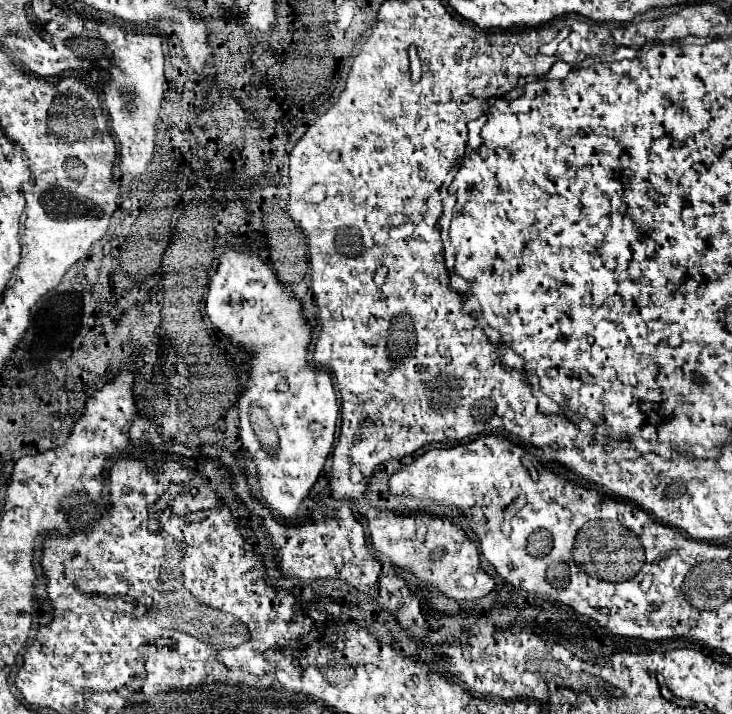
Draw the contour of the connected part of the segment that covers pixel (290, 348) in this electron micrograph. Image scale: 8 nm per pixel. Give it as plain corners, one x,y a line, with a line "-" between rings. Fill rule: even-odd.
225,246
219,258
217,273
211,281
215,281
215,293
211,291
213,285
209,283
209,295
205,299
205,311
211,323
229,337
234,347
241,348
254,357
247,361
249,385
239,399
243,447
255,463
259,493
267,509
285,521
293,521
301,509
301,503
307,499
311,487
315,485
335,441
339,405
331,377
327,371
315,371
313,367
307,367
311,327
301,313
301,305
295,293
285,289
257,255
-
263,337
267,337
265,341
271,345
263,347

